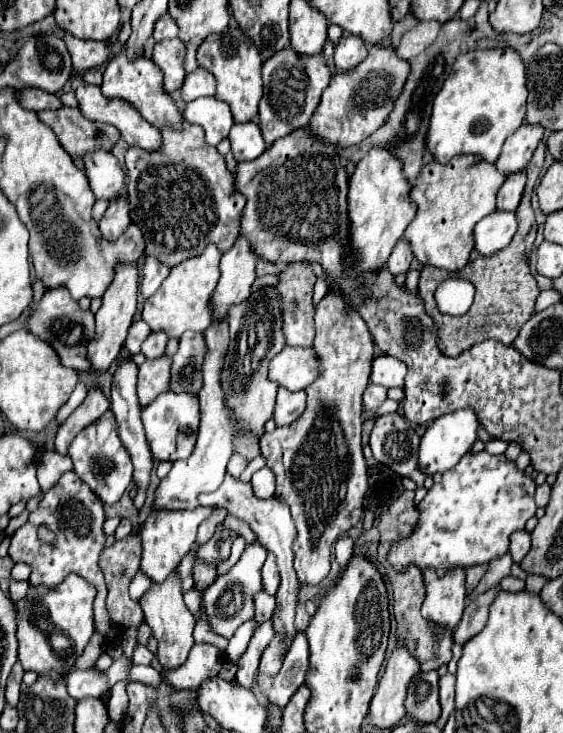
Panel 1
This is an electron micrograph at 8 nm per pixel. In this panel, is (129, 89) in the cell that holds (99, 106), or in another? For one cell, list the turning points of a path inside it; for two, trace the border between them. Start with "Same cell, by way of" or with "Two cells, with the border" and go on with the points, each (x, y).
Two cells, with the border (101, 86), (105, 97), (121, 98), (130, 102), (140, 111), (141, 117), (144, 117), (145, 121), (150, 122), (152, 126), (162, 131)

